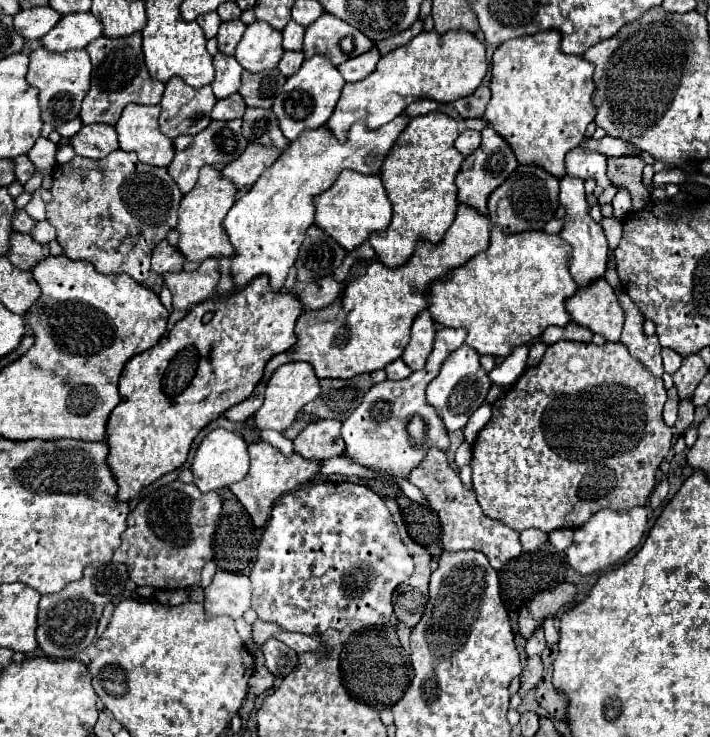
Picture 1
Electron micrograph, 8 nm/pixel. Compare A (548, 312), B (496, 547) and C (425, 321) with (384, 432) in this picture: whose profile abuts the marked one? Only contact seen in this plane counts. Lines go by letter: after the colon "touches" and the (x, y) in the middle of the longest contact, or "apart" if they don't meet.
A: touches (458, 328)
B: touches (425, 458)
C: touches (428, 355)

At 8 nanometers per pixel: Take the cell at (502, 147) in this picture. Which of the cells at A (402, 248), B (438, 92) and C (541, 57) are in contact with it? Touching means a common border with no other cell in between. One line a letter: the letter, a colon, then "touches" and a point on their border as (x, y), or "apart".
A: touches (455, 180)
B: apart
C: touches (505, 139)

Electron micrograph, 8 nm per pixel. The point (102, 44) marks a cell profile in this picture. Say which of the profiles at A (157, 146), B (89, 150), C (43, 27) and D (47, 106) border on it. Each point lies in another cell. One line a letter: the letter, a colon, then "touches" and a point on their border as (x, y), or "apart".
A: touches (135, 103)
B: touches (99, 122)
C: apart
D: touches (90, 81)

